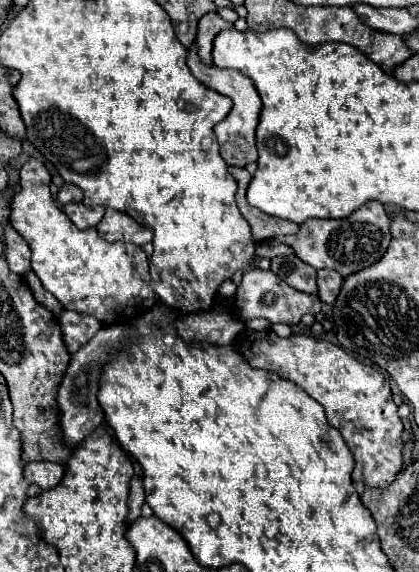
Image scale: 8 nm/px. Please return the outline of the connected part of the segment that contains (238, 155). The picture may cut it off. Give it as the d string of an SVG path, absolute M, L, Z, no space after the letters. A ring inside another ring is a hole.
M195 43L187 49L187 67L203 85L231 97L231 101L233 101L233 109L229 111L229 115L215 125L215 135L217 135L217 141L221 147L221 157L225 159L225 163L235 165L235 167L245 167L247 163L253 163L257 159L255 127L257 127L259 113L261 113L261 99L259 99L259 93L257 93L253 81L235 69L221 69L221 67L203 63L197 55Z

